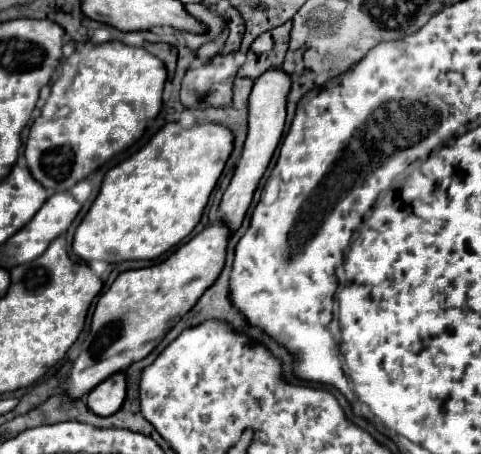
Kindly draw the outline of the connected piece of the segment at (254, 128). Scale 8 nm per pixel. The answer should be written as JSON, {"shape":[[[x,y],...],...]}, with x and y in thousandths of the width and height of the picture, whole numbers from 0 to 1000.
{"shape":[[[563,150],[563,154],[551,154],[526,198],[522,198],[522,211],[518,211],[518,291],[514,291],[514,308],[509,308],[509,322],[505,322],[505,339],[493,357],[493,370],[489,370],[489,383],[480,392],[480,405],[476,414],[468,419],[464,427],[464,441],[459,441],[459,463],[464,463],[464,485],[476,493],[480,511],[489,511],[505,480],[509,480],[509,467],[526,441],[526,423],[534,419],[534,405],[543,396],[543,388],[551,383],[555,366],[559,366],[559,352],[588,300],[588,278],[593,278],[593,229],[597,229],[597,207],[605,198],[605,172],[597,159],[588,159],[584,150]]]}

